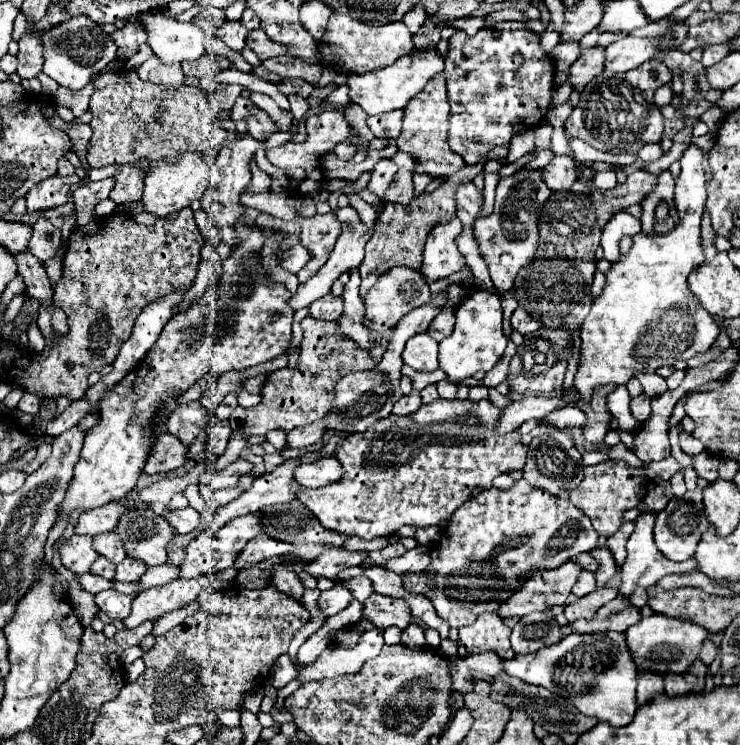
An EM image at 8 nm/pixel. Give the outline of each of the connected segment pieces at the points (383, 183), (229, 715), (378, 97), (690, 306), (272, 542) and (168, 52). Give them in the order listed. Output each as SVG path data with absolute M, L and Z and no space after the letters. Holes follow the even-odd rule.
M390 159L378 161L378 163L374 165L374 169L372 169L372 179L370 179L370 183L368 183L366 189L368 189L370 193L374 193L374 195L380 197L380 209L382 209L382 205L384 205L384 193L386 193L390 181L394 179L396 171L398 171L398 167L396 167Z
M216 711L216 715L224 727L228 727L228 729L240 727L240 713L238 711Z
M428 45L422 49L414 49L412 53L400 57L394 65L362 73L362 75L350 75L346 85L350 87L350 99L358 103L368 115L380 115L392 109L402 109L408 105L408 101L424 89L424 85L436 75L444 71L444 57L438 53L436 45Z
M688 145L680 159L682 173L674 189L674 207L678 209L680 225L666 235L634 235L630 253L622 255L606 273L606 285L582 323L582 351L574 385L584 403L592 399L596 387L608 383L622 385L634 373L652 373L678 359L688 361L698 353L706 353L718 337L720 327L714 317L692 297L686 285L688 275L704 261L700 249L700 219L706 201L702 161L704 153L698 145ZM648 329L648 359L642 359L636 351Z
M260 535L260 537L254 537L252 541L248 541L248 545L244 547L244 553L240 553L240 557L236 559L234 567L240 571L240 569L248 569L250 565L262 561L262 559L270 559L270 557L282 557L286 553L294 551L294 545L292 543L286 543L286 541L278 541L278 539L272 539L268 535Z
M156 13L140 15L142 25L148 29L148 45L162 63L192 61L206 53L206 31L196 23L178 23L172 17Z

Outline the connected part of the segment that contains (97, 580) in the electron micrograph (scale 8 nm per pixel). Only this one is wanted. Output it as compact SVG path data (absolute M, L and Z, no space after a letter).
M84 573L82 577L80 577L80 583L82 583L82 587L88 591L88 593L100 593L100 591L104 591L104 589L112 589L114 587L114 581L110 581L110 579L104 579L104 577L100 577L100 575L94 575L94 573Z

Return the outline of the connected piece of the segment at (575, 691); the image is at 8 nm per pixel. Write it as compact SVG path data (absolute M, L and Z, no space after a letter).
M572 633L560 643L536 653L516 655L504 661L504 671L524 683L540 685L566 697L582 715L592 715L614 727L624 727L634 719L636 705L636 663L626 645L624 633Z

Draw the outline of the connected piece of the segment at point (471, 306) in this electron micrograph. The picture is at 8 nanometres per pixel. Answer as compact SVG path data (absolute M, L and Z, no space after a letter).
M476 289L456 307L456 325L452 335L440 341L440 353L438 353L440 369L454 383L472 377L476 371L490 371L496 365L496 361L504 355L506 345L508 337L502 331L500 295L490 293L486 289Z

